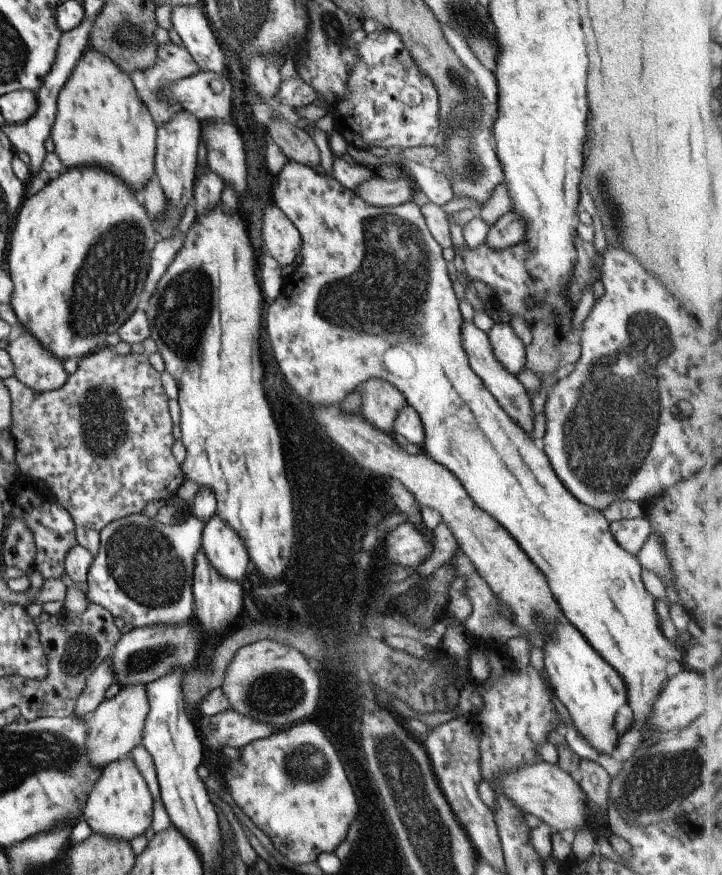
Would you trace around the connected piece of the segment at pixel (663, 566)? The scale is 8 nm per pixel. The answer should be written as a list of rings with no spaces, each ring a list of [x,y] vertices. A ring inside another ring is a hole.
[[[652,532],[646,540],[646,544],[642,546],[642,550],[638,552],[637,559],[644,570],[654,572],[658,578],[662,578],[668,586],[674,587],[674,572],[670,568],[670,560],[666,556],[664,544],[660,540],[660,536],[656,532]]]

